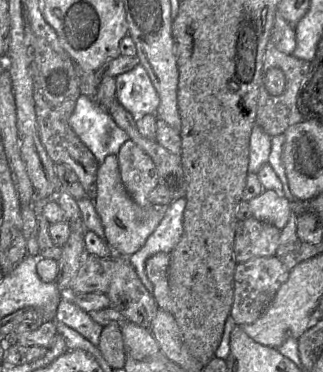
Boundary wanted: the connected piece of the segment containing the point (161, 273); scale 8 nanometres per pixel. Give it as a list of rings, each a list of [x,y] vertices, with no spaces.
[[[156,253],[147,259],[145,273],[153,285],[153,296],[157,306],[173,314],[173,301],[168,280],[169,263],[170,253]]]

